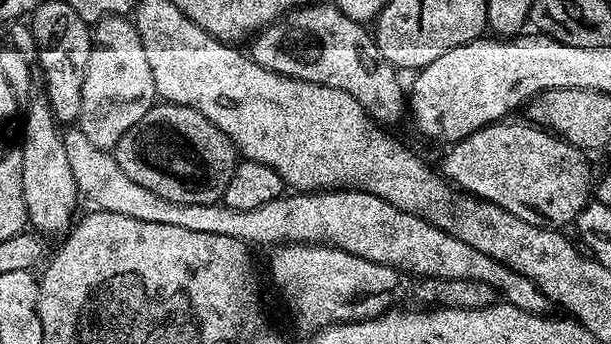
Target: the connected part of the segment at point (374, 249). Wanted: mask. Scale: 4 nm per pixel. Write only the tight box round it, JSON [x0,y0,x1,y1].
[63,127,551,316]

